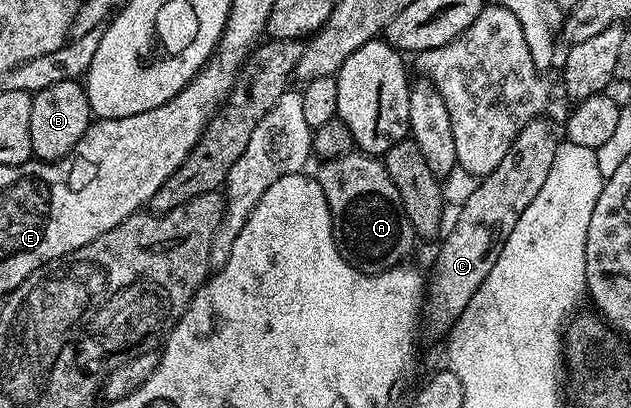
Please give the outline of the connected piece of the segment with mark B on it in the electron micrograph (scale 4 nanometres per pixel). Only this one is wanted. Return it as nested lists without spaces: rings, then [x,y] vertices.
[[[79,80],[53,82],[45,90],[31,97],[29,114],[29,138],[31,155],[36,160],[60,160],[65,158],[81,142],[85,130],[93,122],[93,113],[89,106],[86,87]]]

